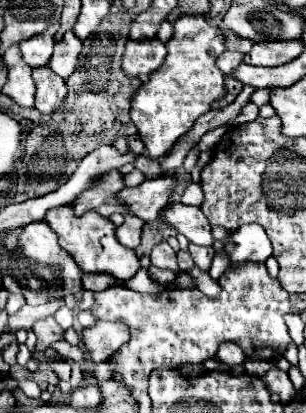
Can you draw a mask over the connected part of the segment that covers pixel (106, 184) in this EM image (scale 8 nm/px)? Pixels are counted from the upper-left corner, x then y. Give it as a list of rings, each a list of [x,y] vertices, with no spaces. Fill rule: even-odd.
[[[118,170],[112,172],[104,172],[98,176],[98,180],[80,196],[76,196],[70,206],[74,208],[76,216],[82,216],[90,210],[102,214],[102,216],[110,216],[114,212],[126,214],[126,208],[122,208],[122,204],[118,204],[118,200],[114,200],[114,192],[118,192],[122,188],[122,174]]]

